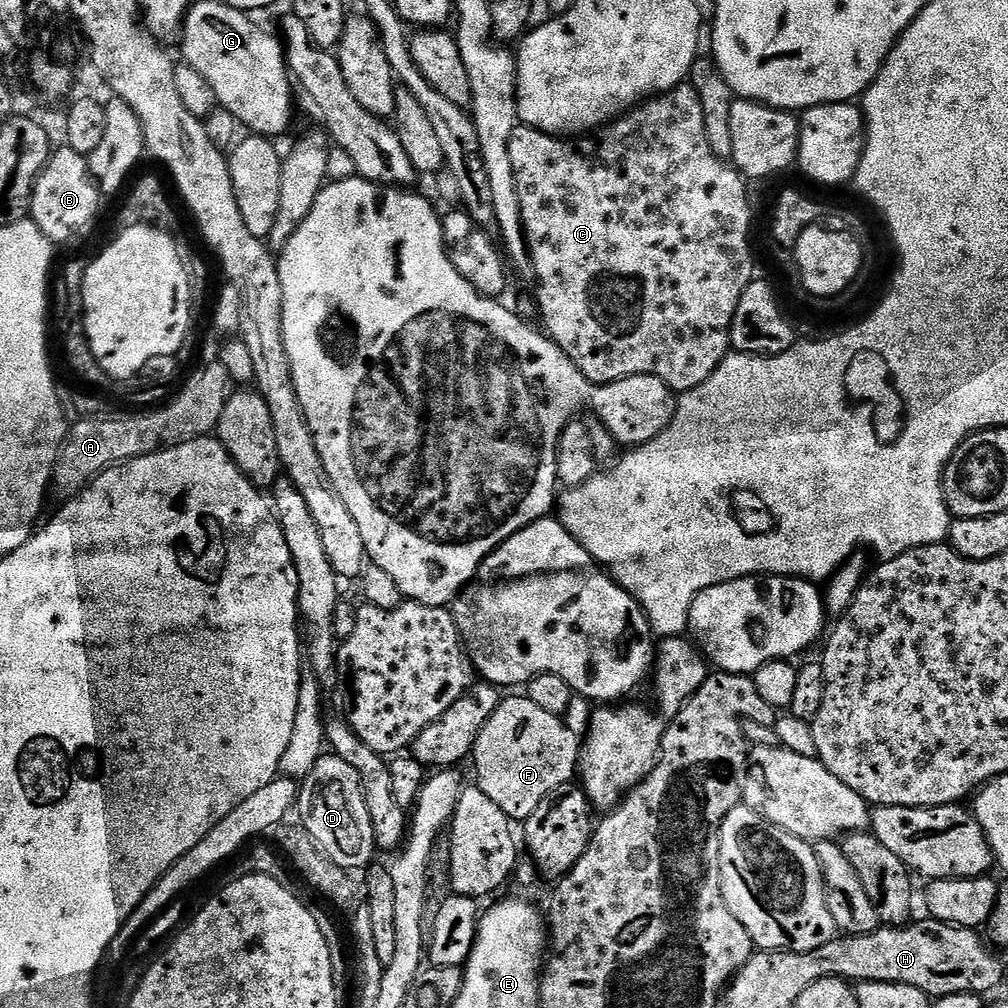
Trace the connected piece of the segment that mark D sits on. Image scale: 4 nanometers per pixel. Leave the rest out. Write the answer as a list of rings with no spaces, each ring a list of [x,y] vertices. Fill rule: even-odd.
[[[325,754],[314,762],[314,768],[310,774],[304,777],[298,788],[298,813],[300,812],[299,823],[308,831],[310,838],[320,847],[334,863],[349,870],[367,869],[373,863],[377,855],[376,839],[374,838],[373,827],[370,826],[370,813],[366,810],[366,798],[362,794],[362,786],[358,773],[354,766],[342,758],[331,754]]]

